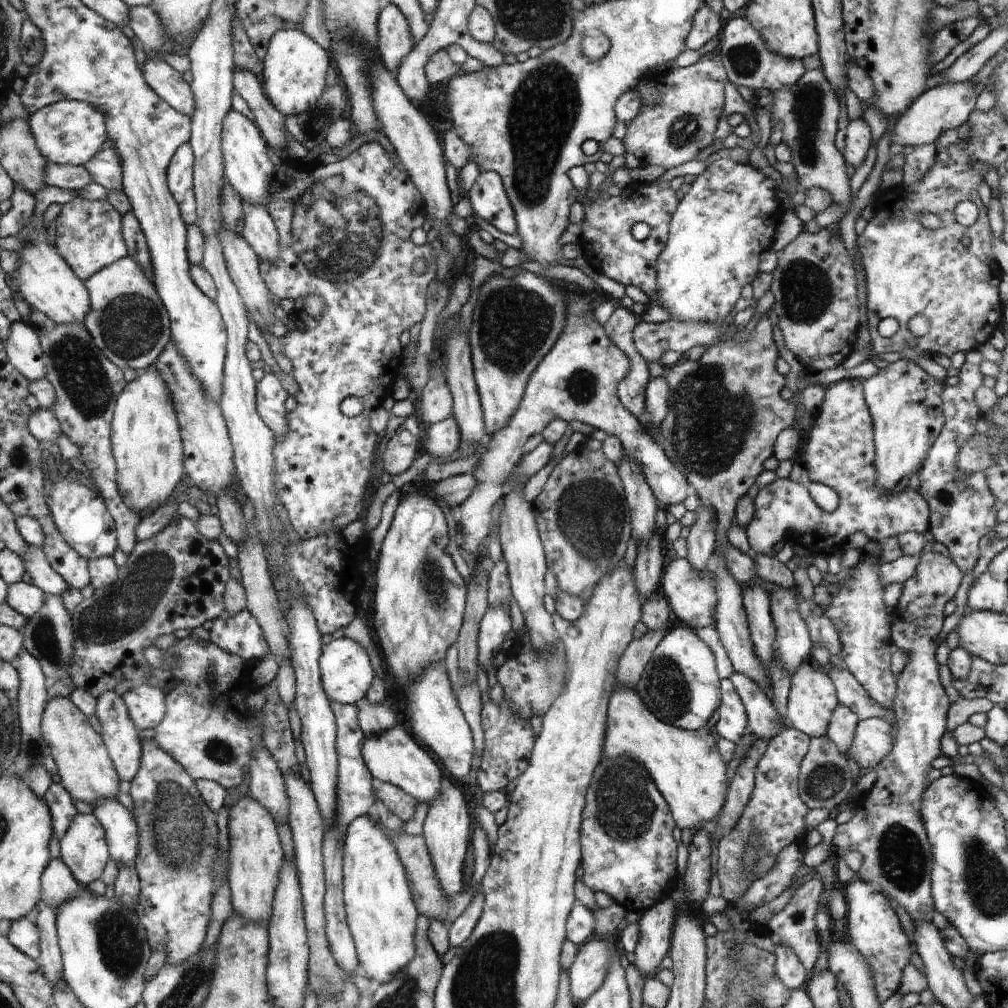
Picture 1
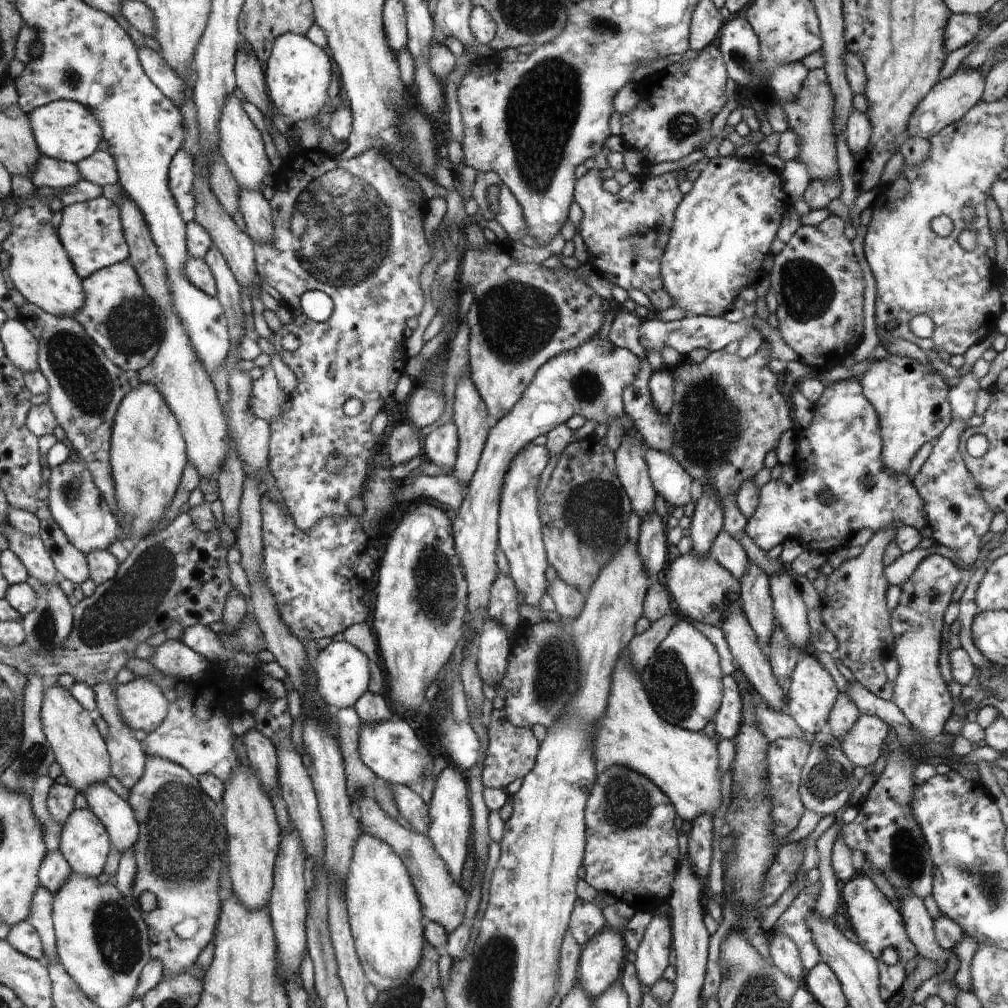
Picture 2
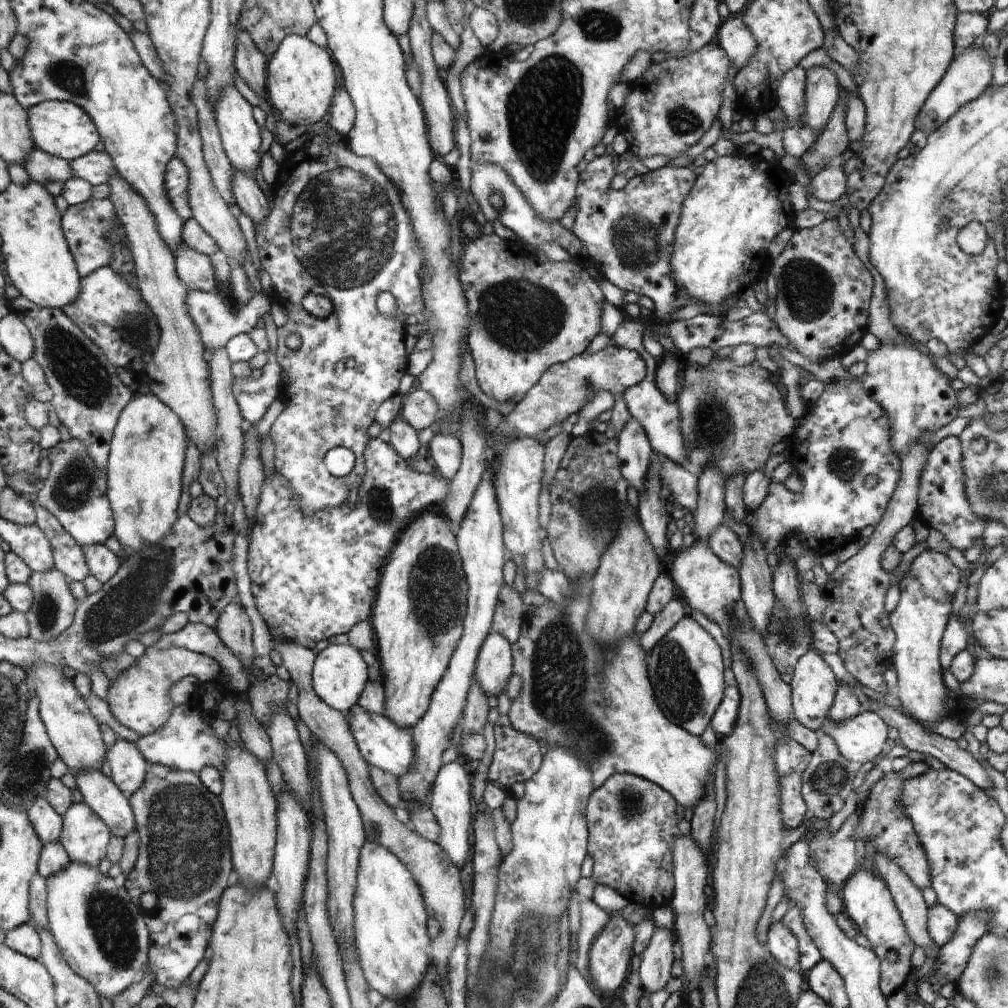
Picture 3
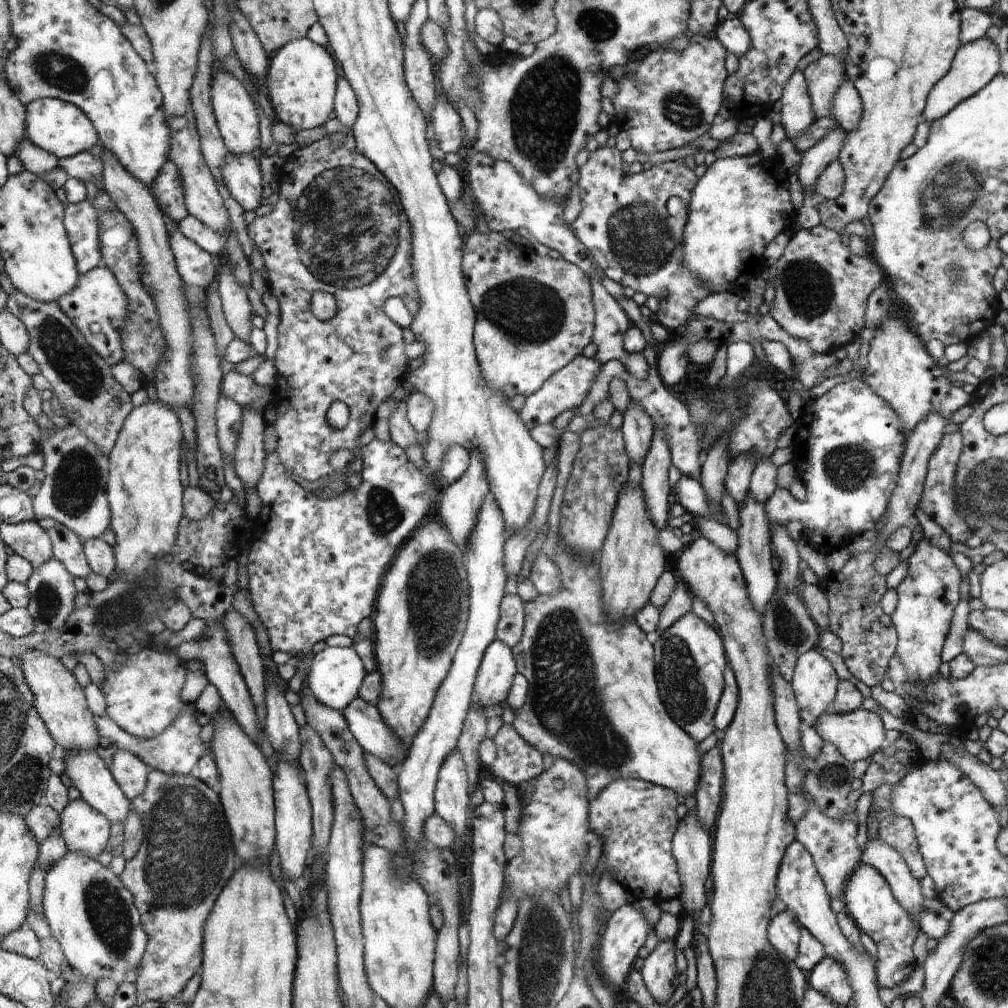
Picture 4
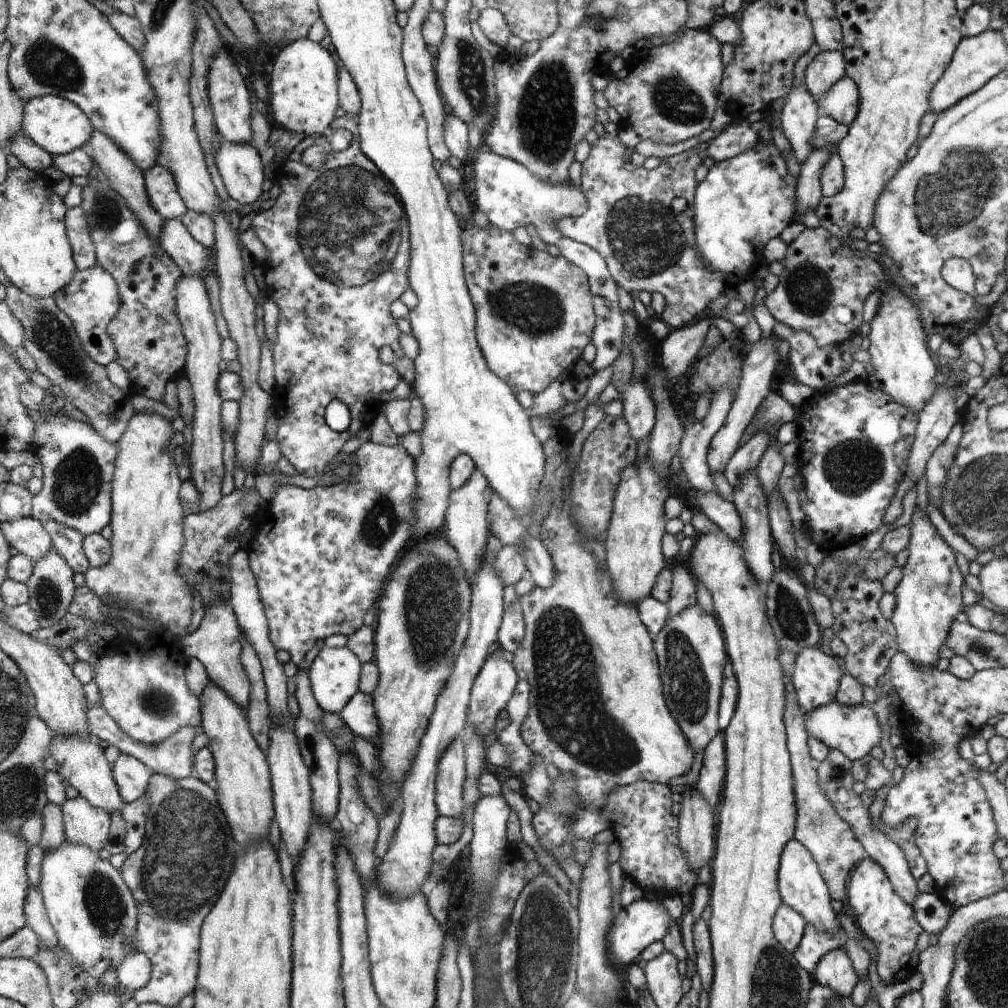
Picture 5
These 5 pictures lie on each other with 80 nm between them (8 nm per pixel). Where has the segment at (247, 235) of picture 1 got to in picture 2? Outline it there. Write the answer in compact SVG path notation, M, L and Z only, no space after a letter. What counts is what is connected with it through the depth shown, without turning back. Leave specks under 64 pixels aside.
M258 189L239 190L239 212L246 225L245 232L256 242L269 243L272 240L273 224L269 202Z

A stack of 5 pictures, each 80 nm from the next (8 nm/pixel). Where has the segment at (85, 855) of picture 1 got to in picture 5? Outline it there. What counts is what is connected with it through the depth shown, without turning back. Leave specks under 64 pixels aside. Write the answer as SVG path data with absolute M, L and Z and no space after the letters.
M78 795L62 804L65 838L100 851L107 843L111 816L87 798Z

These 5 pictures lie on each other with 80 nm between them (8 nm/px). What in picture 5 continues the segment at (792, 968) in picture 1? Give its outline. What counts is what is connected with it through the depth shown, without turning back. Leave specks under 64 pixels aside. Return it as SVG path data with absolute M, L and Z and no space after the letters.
M783 903L774 918L775 938L786 950L794 952L806 934L807 920L791 906Z

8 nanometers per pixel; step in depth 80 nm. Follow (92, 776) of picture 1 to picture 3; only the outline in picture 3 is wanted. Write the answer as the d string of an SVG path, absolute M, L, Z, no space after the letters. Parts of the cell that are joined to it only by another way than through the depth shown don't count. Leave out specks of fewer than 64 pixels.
M36 663L27 670L33 690L39 698L39 715L46 727L51 743L56 749L57 756L66 764L69 772L74 776L84 771L100 769L102 758L106 754L100 726L96 718L90 714L86 702L74 688L74 680L69 679L62 672L62 668L48 664Z

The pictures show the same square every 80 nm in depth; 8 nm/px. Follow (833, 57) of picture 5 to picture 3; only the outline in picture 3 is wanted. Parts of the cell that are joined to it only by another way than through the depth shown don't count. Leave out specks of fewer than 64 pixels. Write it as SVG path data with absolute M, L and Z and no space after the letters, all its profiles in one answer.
M812 67L806 72L807 102L800 124L820 134L839 103L842 87L838 83L838 76L827 67Z

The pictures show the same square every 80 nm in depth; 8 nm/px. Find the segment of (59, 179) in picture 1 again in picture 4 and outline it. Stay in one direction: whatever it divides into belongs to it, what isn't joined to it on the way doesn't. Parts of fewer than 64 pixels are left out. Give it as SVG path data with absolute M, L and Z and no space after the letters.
M27 138L20 142L20 146L16 148L14 155L20 160L25 170L36 174L36 176L45 176L46 173L61 168L60 162L54 154L35 146Z

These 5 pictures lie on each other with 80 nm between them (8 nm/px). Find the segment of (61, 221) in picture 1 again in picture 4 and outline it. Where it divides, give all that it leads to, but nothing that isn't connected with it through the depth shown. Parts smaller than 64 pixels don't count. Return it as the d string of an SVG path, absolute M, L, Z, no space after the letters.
M87 199L77 204L66 206L64 226L70 238L78 262L79 275L86 274L102 265L103 250L99 238L100 216L98 210Z

